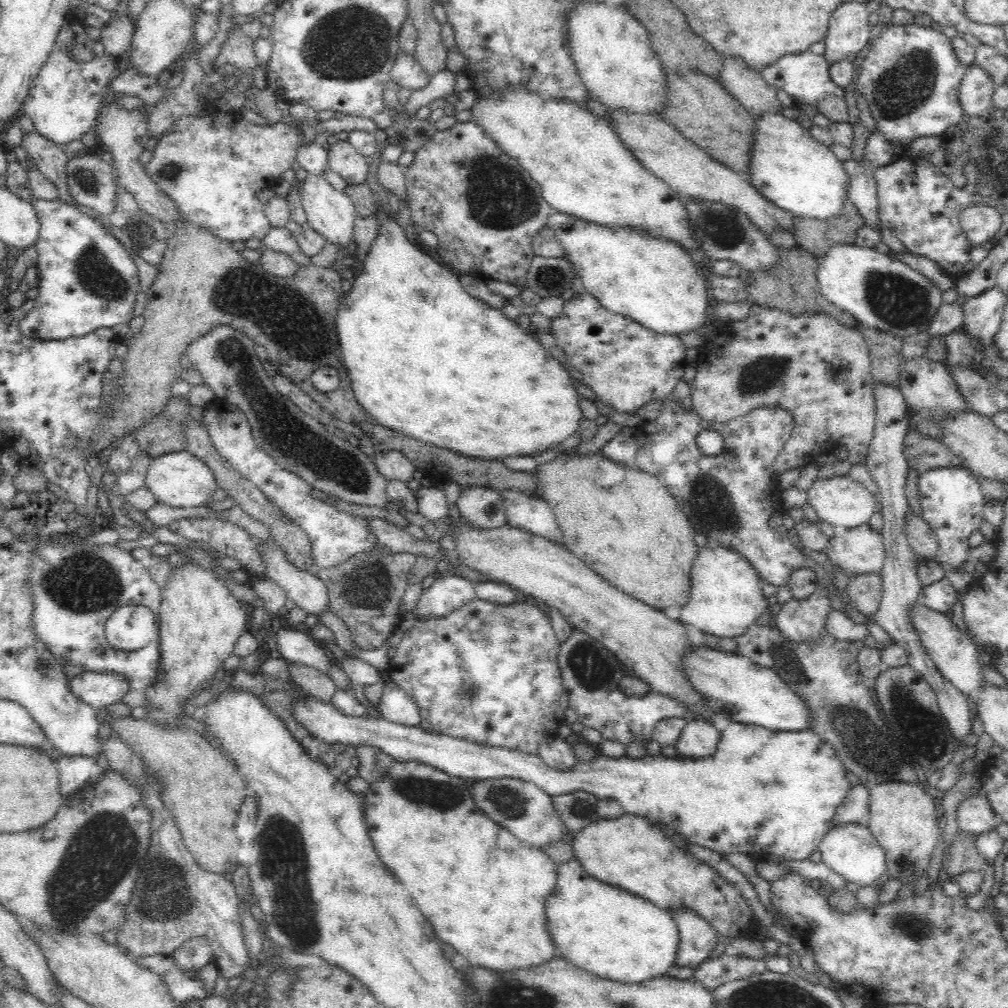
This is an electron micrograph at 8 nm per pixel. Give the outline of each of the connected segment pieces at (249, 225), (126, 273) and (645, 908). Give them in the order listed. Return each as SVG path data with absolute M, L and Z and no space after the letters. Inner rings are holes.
M202 111L196 116L180 117L175 123L166 130L164 136L158 141L158 144L153 148L151 159L148 164L145 164L146 172L148 176L176 203L178 210L183 217L195 224L196 226L203 226L207 228L214 236L228 240L230 242L236 242L239 240L250 240L251 238L257 238L262 240L264 235L272 226L268 223L266 215L264 215L264 204L258 199L262 192L271 187L271 184L286 170L291 168L291 164L295 161L295 154L300 144L304 141L303 131L300 131L298 127L286 124L280 120L269 125L256 125L252 122L247 122L242 119L239 112L226 113L224 111L214 112L213 116L206 111Z
M32 196L40 230L35 247L39 254L38 297L36 306L19 322L19 330L26 338L39 340L65 340L85 336L98 328L124 329L133 317L137 293L141 285L136 262L128 251L128 245L116 233L107 230L94 211L82 205L74 206L58 200L40 200Z
M578 859L559 864L556 890L546 901L547 929L562 958L600 978L640 984L667 976L675 965L679 930L668 911L656 908L642 896L635 896L595 880Z

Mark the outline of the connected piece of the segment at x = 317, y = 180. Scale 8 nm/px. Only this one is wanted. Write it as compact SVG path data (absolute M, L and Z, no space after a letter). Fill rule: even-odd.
M307 173L307 177L299 186L299 193L302 197L302 208L306 213L306 225L322 235L326 242L334 244L338 248L347 248L353 241L353 228L357 217L354 203L350 197L344 191L339 192L334 189L323 175L312 173Z

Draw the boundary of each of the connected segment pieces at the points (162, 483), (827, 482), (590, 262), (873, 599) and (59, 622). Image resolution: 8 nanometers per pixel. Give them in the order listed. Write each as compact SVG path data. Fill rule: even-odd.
M187 450L169 452L153 458L145 476L145 485L152 491L157 503L172 508L205 506L219 489L213 470Z
M832 476L827 479L817 479L807 490L807 502L814 508L820 520L839 530L852 529L860 524L868 523L875 511L874 503L878 496L872 496L868 491L850 476Z
M553 211L549 216L547 227L554 231L564 247L565 257L572 264L575 277L582 279L586 292L592 294L605 310L635 320L657 334L679 336L691 331L696 333L708 322L708 285L701 270L692 261L690 252L680 245L636 229L608 229L596 223L586 223L558 211Z
M881 572L851 575L846 590L857 609L865 616L872 617L882 600Z
M46 544L40 546L31 555L29 587L33 594L32 628L37 638L42 640L56 656L71 664L80 664L86 671L113 672L123 674L129 680L142 680L150 686L158 678L160 670L159 639L140 650L116 650L105 637L105 622L115 611L115 607L126 605L144 605L154 613L156 626L161 609L162 590L154 583L146 567L131 552L122 552L116 546L92 546L90 544Z

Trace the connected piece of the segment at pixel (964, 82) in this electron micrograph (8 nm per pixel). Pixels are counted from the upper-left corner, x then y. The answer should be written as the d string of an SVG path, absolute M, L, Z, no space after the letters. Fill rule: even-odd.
M976 60L966 67L964 76L958 86L958 100L964 115L980 116L992 105L996 84Z

